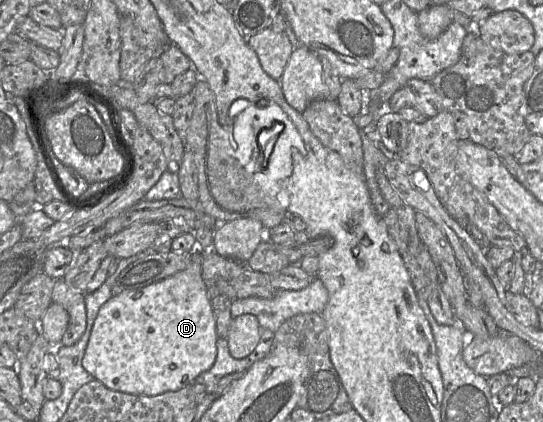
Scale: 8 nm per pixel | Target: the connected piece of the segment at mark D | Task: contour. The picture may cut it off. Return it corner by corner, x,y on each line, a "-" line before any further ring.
197,248
192,251
191,262
185,270
143,288
124,291
118,295
112,296
104,303
97,314
91,330
89,341
82,358
83,368
105,387
114,391
133,395
157,396
169,391
178,391
188,385
194,385
196,377
209,370
215,363
217,356
217,340
219,338
216,332
216,322
212,311
211,299
208,295
207,286
202,278
202,261
203,251

